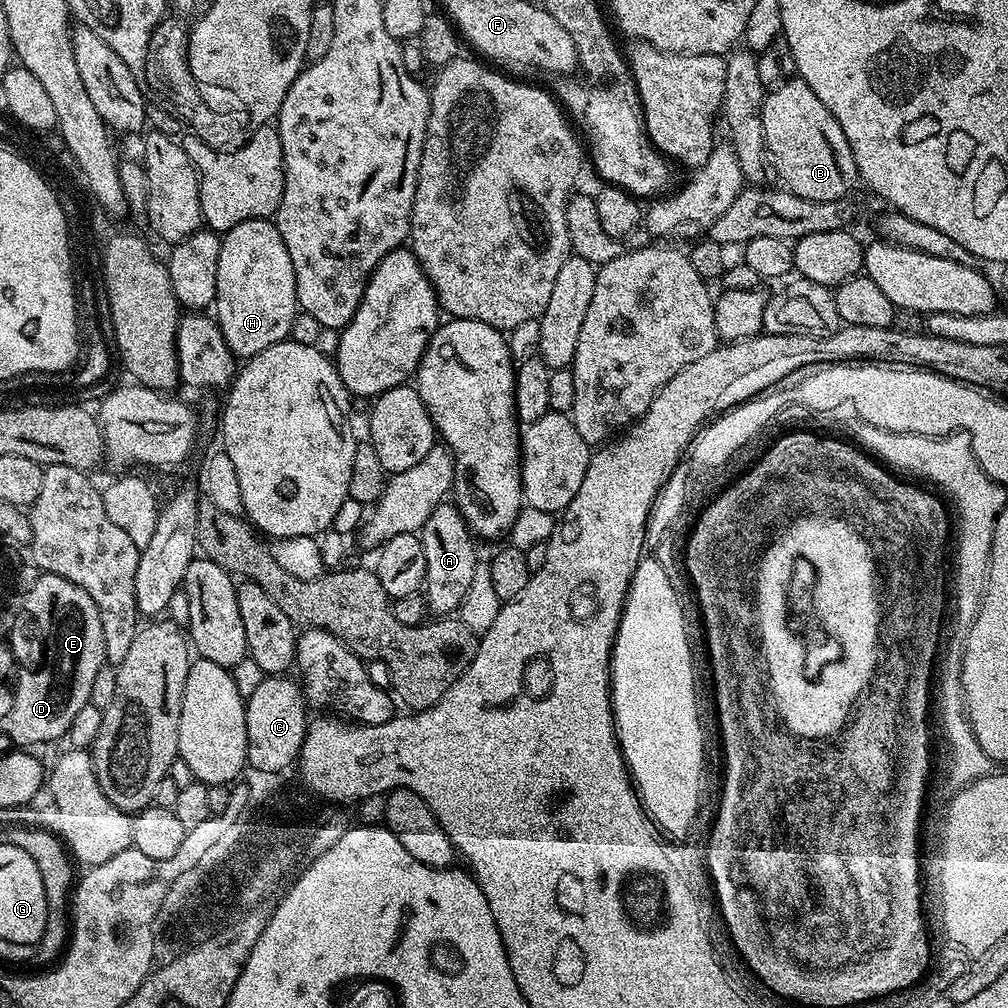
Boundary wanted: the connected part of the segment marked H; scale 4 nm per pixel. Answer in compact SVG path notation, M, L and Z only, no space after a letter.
M247 220L223 233L218 254L218 286L214 319L226 338L226 346L238 358L247 358L274 346L279 340L289 339L288 331L298 311L296 303L296 279L286 242L278 234L275 223L267 220Z

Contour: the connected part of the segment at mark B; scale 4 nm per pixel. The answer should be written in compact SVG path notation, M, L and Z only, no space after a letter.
M799 78L781 80L765 95L762 122L766 126L766 147L779 183L789 192L814 202L843 200L858 184L858 173L850 142L838 126L838 118Z

